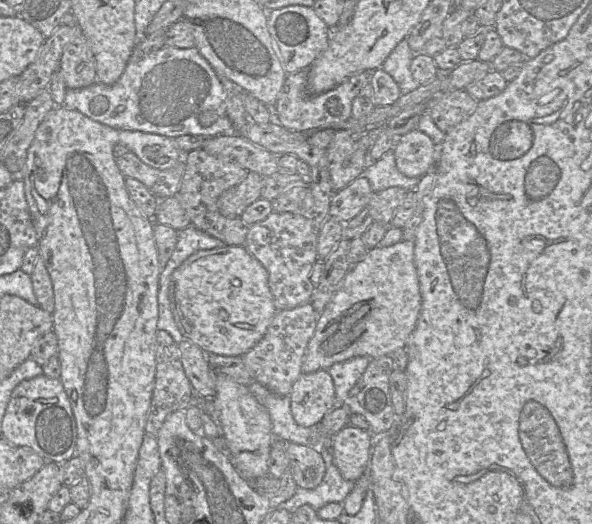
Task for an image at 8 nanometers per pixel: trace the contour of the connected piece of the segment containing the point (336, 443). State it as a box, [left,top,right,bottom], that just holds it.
[330,425,373,481]

